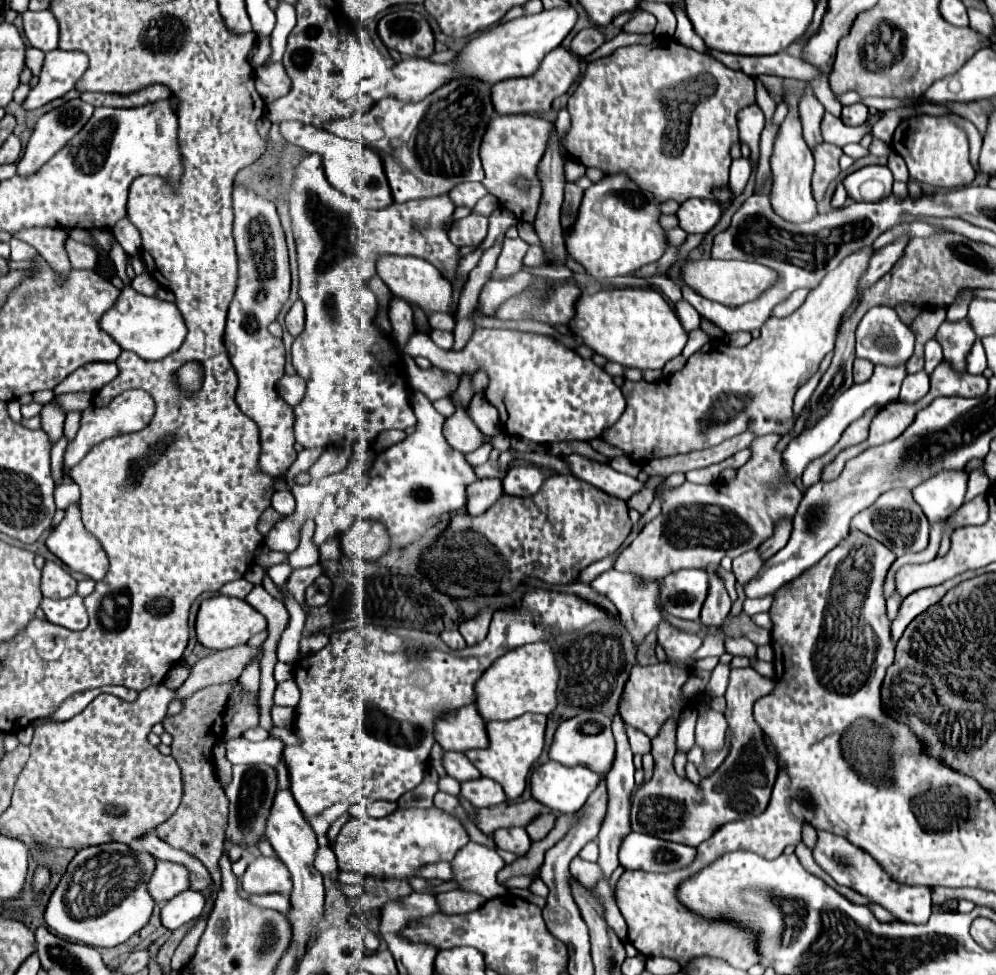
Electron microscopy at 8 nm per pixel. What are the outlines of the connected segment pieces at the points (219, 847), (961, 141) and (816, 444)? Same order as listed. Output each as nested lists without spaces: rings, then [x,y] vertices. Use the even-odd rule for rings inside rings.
[[[239,680],[229,682],[229,684],[217,684],[217,686],[207,686],[201,692],[195,692],[191,698],[185,700],[183,704],[183,712],[179,712],[177,716],[167,716],[163,720],[163,726],[169,730],[169,734],[173,736],[173,744],[171,744],[171,756],[175,758],[175,762],[181,768],[181,776],[183,776],[183,800],[177,808],[177,812],[173,812],[173,816],[169,816],[169,820],[165,820],[161,824],[161,828],[157,828],[157,836],[161,840],[165,840],[169,846],[185,850],[187,854],[199,858],[203,862],[203,866],[209,870],[209,874],[215,880],[215,886],[221,886],[221,872],[219,872],[219,858],[223,854],[223,842],[225,842],[225,828],[227,828],[227,814],[229,814],[229,800],[215,776],[215,758],[213,758],[213,748],[217,744],[217,740],[223,740],[223,714],[225,714],[225,706],[227,700],[233,692],[233,688],[239,686]]]
[[[919,114],[915,118],[901,120],[895,130],[892,147],[903,156],[911,178],[917,182],[927,182],[937,188],[959,188],[971,184],[975,178],[975,170],[969,160],[967,136],[947,116]]]
[[[877,364],[873,376],[869,378],[869,382],[853,384],[847,392],[843,392],[843,394],[835,400],[831,412],[829,412],[821,422],[817,422],[813,428],[801,432],[797,438],[793,438],[793,440],[789,442],[789,446],[783,450],[783,466],[785,466],[785,468],[783,468],[783,476],[781,476],[779,482],[771,482],[769,488],[771,488],[771,490],[777,490],[779,484],[793,484],[793,482],[805,472],[805,468],[809,466],[809,462],[821,458],[823,454],[827,454],[827,452],[839,442],[841,434],[845,432],[845,428],[847,428],[853,420],[861,418],[871,406],[885,406],[887,402],[897,400],[897,398],[899,398],[899,388],[901,388],[901,382],[903,382],[905,376],[907,376],[905,364],[899,364],[899,366],[883,366],[883,364]]]

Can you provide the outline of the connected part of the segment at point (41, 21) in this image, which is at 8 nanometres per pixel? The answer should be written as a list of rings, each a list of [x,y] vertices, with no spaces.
[[[27,10],[23,14],[25,38],[31,46],[49,52],[57,48],[59,42],[59,24],[49,10]]]

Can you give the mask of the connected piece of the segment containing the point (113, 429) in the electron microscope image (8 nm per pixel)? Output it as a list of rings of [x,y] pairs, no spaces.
[[[127,390],[121,396],[113,398],[109,406],[103,406],[103,408],[93,406],[93,408],[89,408],[89,412],[83,412],[79,432],[77,432],[75,440],[65,450],[65,476],[67,476],[69,468],[75,466],[95,444],[99,444],[105,438],[117,436],[117,434],[127,434],[127,432],[141,430],[143,426],[149,424],[149,420],[153,418],[153,412],[155,412],[155,402],[143,390]]]

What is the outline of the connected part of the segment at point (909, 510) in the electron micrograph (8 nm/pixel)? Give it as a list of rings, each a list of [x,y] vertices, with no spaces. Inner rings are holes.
[[[889,490],[883,496],[879,496],[869,508],[861,510],[851,520],[851,530],[863,532],[875,540],[879,540],[883,546],[887,546],[895,556],[903,556],[907,552],[921,552],[929,544],[929,522],[925,514],[921,514],[919,504],[913,500],[911,492],[907,490]]]

